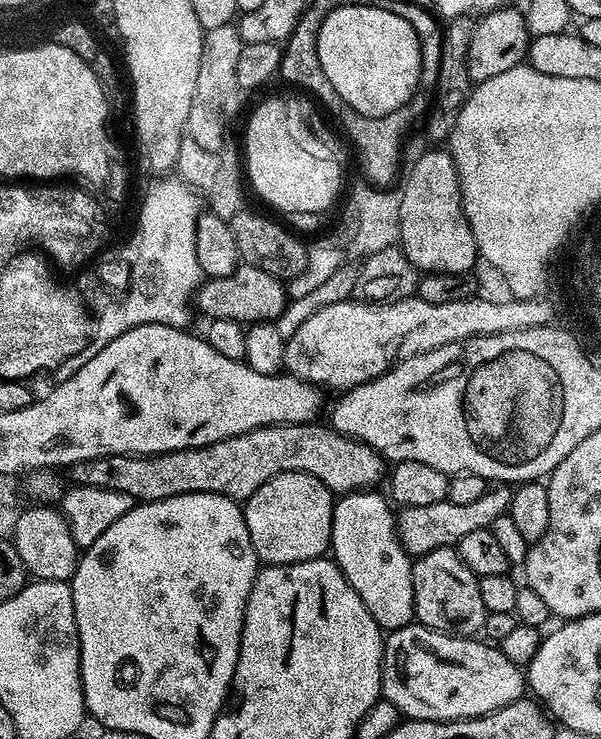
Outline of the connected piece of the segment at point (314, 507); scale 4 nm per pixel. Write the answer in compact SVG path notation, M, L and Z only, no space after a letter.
M283 472L258 486L258 490L254 490L254 494L242 504L246 530L250 530L250 542L256 551L257 561L271 566L321 559L329 551L332 542L333 503L334 493L322 482L318 482L314 474Z

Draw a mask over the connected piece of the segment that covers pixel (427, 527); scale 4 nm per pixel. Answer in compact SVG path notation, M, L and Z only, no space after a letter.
M496 486L484 492L482 498L478 498L474 502L466 502L462 506L454 506L446 499L442 502L434 502L434 506L400 508L396 516L396 534L399 537L400 545L413 558L426 554L435 548L454 546L473 530L491 528L494 518L507 513L512 493L511 487Z

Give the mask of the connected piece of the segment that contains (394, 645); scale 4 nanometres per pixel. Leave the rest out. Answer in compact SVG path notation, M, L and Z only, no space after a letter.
M413 622L396 632L388 632L384 641L384 661L380 671L380 691L383 699L389 700L401 714L401 717L409 720L475 720L478 716L488 716L500 708L505 708L521 699L526 692L526 676L522 671L521 665L510 662L504 652L499 647L493 646L488 642L481 642L476 638L467 636L449 636L447 632L433 632L425 624Z

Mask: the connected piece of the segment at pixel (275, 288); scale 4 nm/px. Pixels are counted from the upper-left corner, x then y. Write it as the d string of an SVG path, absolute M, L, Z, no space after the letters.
M241 263L228 277L205 279L196 290L195 307L209 321L238 320L247 326L253 322L275 322L286 303L286 288L275 276L258 270L252 264Z

